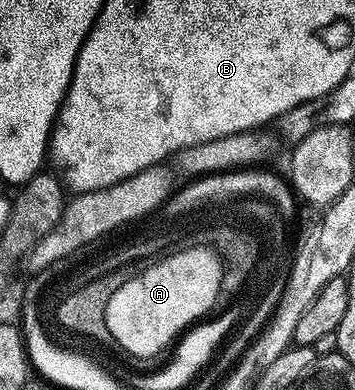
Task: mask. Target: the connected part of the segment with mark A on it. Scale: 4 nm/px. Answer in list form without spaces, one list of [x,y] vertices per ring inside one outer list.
[[[180,251],[170,253],[153,263],[147,264],[142,273],[128,278],[108,299],[107,325],[115,346],[134,357],[154,357],[170,340],[173,342],[183,331],[201,322],[213,307],[214,300],[220,297],[222,288],[223,258],[217,253]]]

